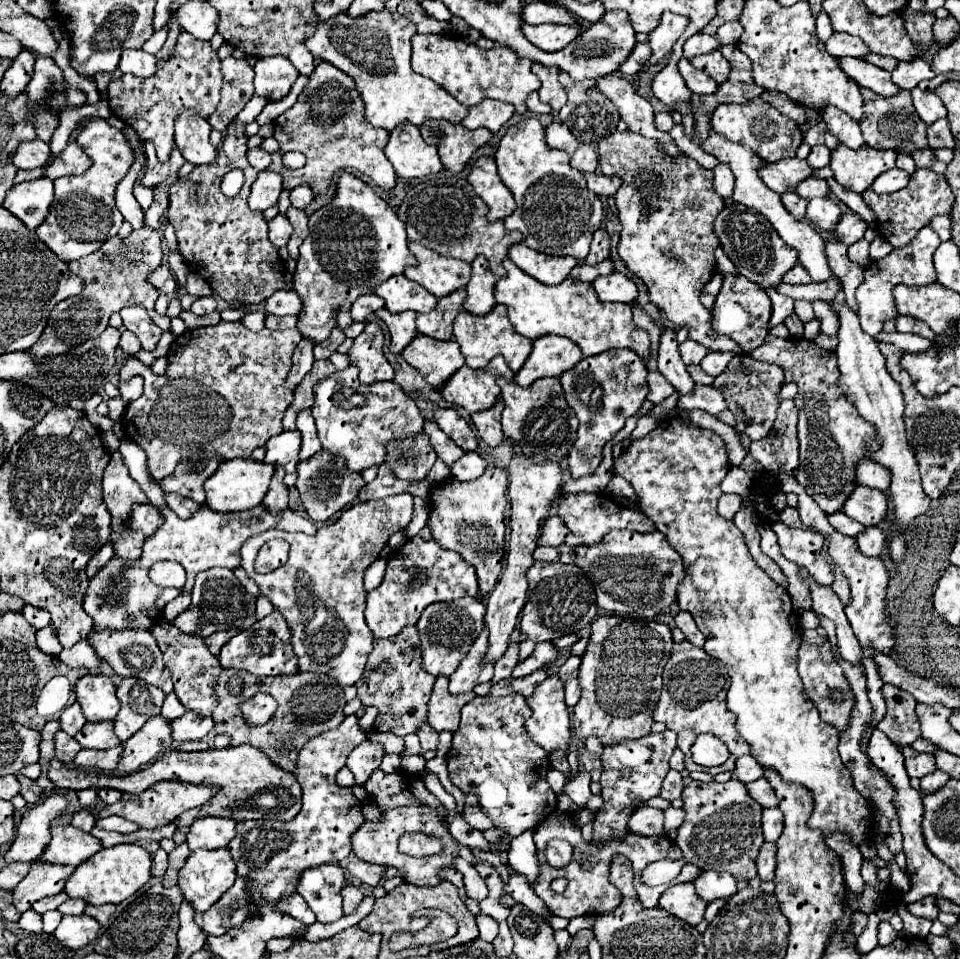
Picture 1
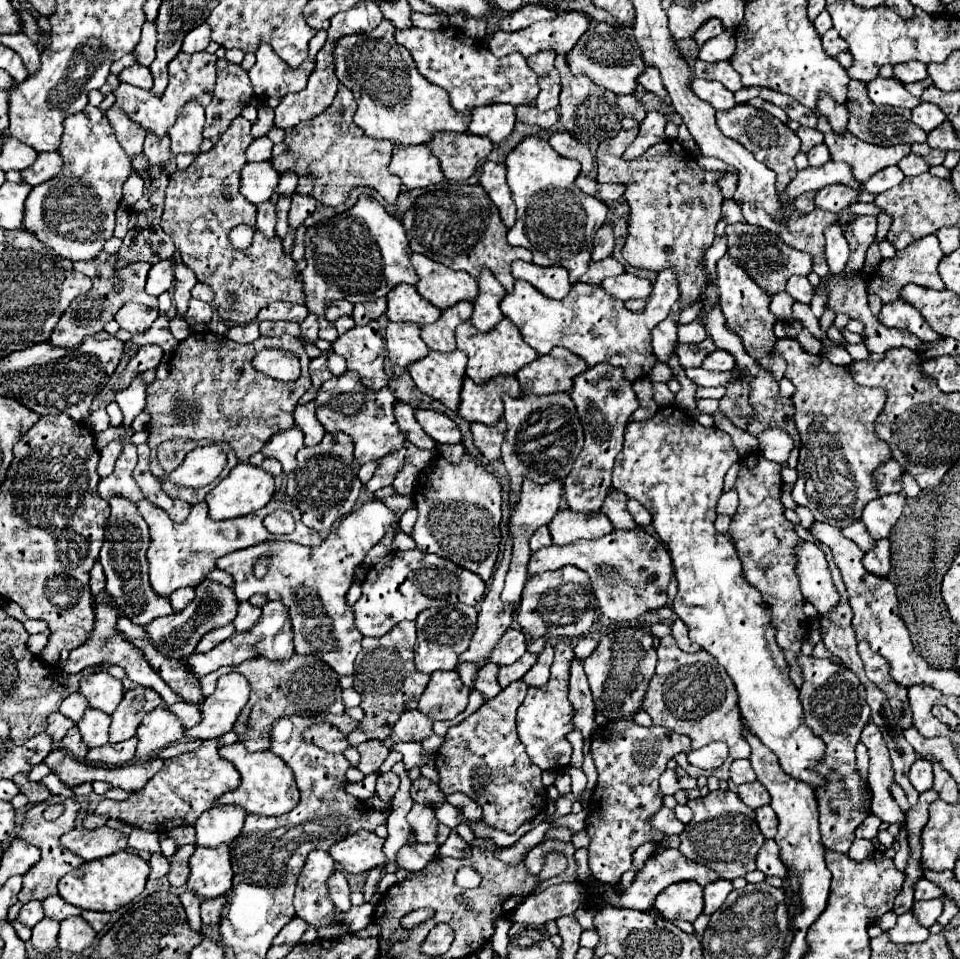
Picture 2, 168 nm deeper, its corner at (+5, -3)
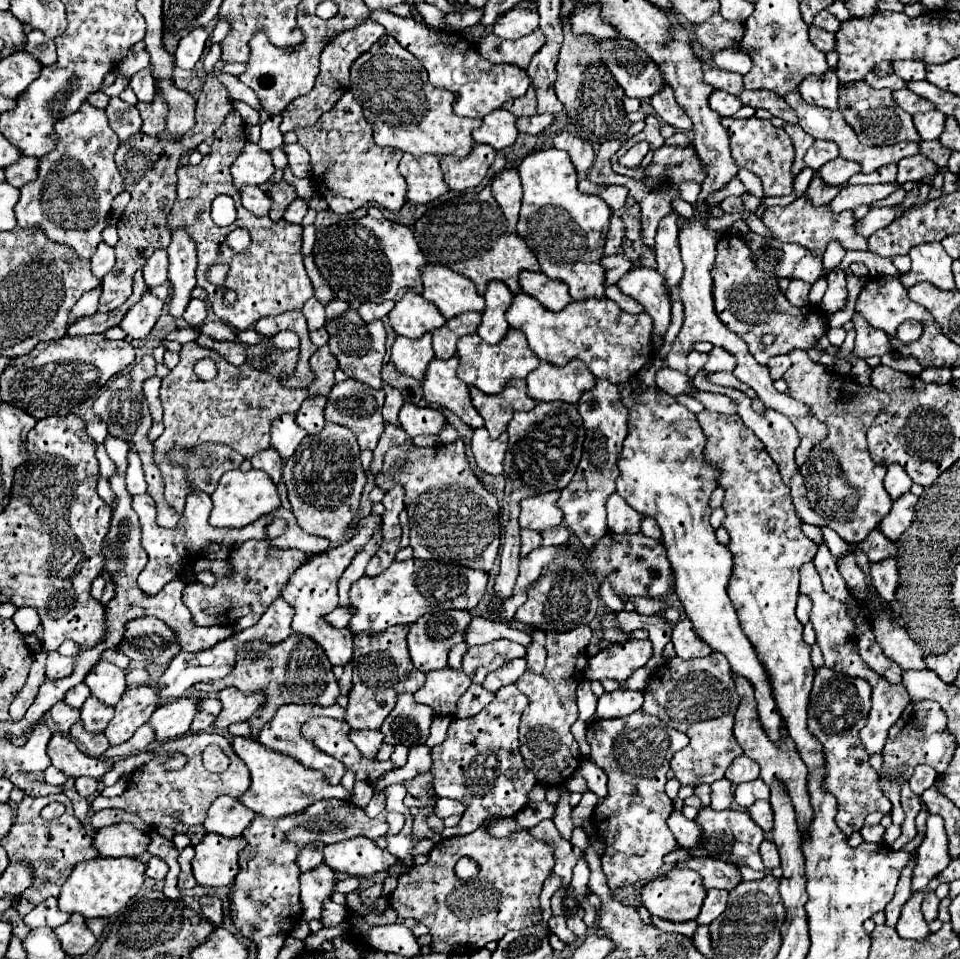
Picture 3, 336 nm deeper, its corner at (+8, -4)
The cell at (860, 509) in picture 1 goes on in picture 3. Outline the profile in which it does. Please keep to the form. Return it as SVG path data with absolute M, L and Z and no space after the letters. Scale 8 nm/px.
M907 492L903 494L899 500L893 502L891 512L881 520L881 532L889 538L889 540L899 540L901 534L911 526L911 522L915 520L913 516L913 508L917 504L919 496Z

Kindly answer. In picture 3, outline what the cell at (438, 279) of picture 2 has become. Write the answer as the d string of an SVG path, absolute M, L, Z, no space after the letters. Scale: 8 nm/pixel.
M427 264L423 268L423 284L423 298L433 302L447 320L471 310L483 312L485 308L485 300L477 294L475 284L445 266Z

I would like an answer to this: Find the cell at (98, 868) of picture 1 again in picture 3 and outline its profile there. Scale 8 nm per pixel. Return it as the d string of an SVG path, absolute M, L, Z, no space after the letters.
M95 858L75 866L59 894L59 910L77 912L85 918L109 918L119 912L141 888L145 880L145 864L137 858Z

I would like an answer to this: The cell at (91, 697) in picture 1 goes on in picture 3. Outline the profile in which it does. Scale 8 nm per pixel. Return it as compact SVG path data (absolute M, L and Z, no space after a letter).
M99 660L85 676L85 684L95 698L107 706L115 706L125 692L125 670L117 668L113 662Z

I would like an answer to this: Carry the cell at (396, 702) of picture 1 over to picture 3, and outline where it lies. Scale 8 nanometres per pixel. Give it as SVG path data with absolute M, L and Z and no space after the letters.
M391 626L383 634L357 634L353 642L353 688L349 692L349 704L345 708L345 722L353 730L379 730L387 714L395 706L399 692L417 692L425 674L419 672L407 650L409 626Z

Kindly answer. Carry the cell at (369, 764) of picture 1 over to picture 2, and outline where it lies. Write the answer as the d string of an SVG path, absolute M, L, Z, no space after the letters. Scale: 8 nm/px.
M364 741L358 745L358 753L360 753L360 763L356 765L356 769L360 769L364 775L370 775L380 769L390 749L382 741Z

